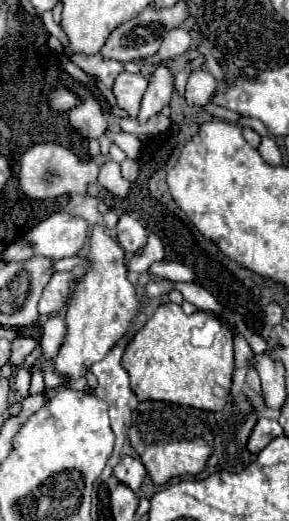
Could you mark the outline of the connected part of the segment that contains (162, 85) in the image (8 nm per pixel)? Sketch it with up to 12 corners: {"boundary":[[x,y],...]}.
{"boundary":[[166,65],[152,73],[138,121],[146,123],[170,101],[174,77]]}

